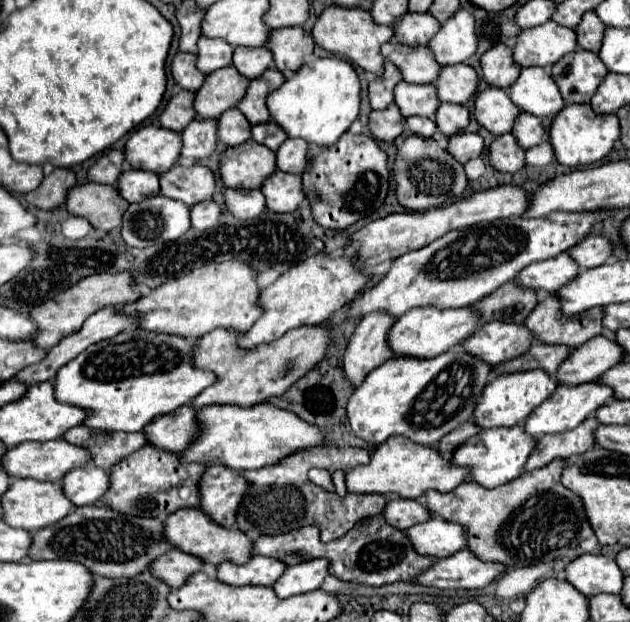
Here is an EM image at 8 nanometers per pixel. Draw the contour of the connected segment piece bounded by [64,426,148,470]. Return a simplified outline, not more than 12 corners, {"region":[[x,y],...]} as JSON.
{"region":[[86,426],[64,438],[86,446],[94,464],[110,470],[148,444],[142,432],[108,434]]}

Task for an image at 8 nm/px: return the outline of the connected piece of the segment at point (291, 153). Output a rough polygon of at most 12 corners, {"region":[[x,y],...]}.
{"region":[[288,138],[276,150],[276,168],[300,176],[308,144]]}

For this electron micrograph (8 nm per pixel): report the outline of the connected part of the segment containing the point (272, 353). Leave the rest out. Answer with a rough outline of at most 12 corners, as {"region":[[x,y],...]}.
{"region":[[328,322],[242,348],[212,330],[196,366],[218,382],[208,404],[252,406],[282,396],[330,346]]}

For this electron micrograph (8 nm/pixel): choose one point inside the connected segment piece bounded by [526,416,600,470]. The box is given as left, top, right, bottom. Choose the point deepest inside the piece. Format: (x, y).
(576, 441)

